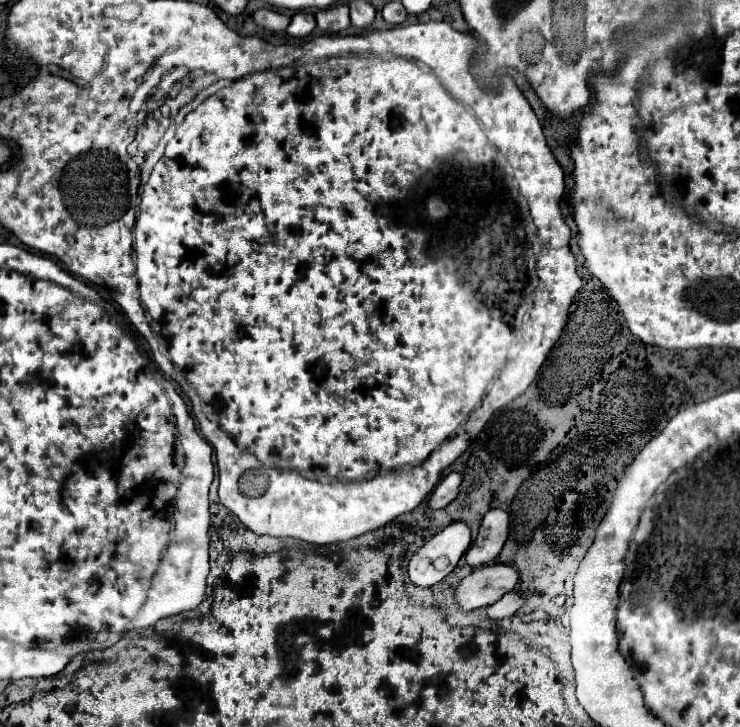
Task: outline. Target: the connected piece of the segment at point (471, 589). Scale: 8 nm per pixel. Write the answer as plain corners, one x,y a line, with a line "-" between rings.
494,563
474,569
456,587
456,603
460,611
480,609
484,605
496,603
500,597
510,593
518,583
518,573
510,565

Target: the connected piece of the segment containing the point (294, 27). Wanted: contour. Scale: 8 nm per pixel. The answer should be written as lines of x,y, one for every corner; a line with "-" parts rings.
296,13
286,29
288,35
292,37
306,37
312,33
312,29
316,27
316,19
312,13

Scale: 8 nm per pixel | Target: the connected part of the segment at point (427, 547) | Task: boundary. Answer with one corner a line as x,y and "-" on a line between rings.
462,521
450,523
430,537
410,559
408,577
416,587
432,587
454,571
470,547
470,527

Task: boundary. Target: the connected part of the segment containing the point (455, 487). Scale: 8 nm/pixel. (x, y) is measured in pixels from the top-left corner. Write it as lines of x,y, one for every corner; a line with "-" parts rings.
450,473
446,475
436,487
434,491
430,493
428,497
428,507
430,509
444,509
450,501
456,499
458,491
460,491
460,483
462,483
462,477
458,473

